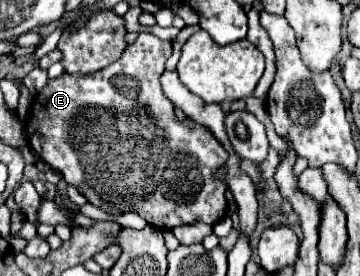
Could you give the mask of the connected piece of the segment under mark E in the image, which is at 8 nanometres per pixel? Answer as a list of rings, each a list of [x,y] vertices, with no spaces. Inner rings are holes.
[[[139,32],[137,40],[125,48],[125,52],[121,54],[121,58],[115,62],[115,64],[109,64],[107,68],[99,70],[99,72],[93,72],[93,74],[67,74],[63,72],[61,76],[49,80],[35,96],[33,100],[33,106],[31,106],[31,116],[29,116],[29,122],[27,122],[27,138],[29,138],[29,146],[31,150],[43,160],[47,162],[53,170],[57,170],[63,180],[71,186],[75,186],[81,194],[87,196],[89,202],[95,202],[95,198],[99,196],[99,208],[107,210],[107,212],[113,212],[113,214],[119,214],[119,212],[137,212],[143,220],[147,220],[147,224],[155,226],[155,228],[161,228],[161,230],[171,230],[175,226],[181,226],[181,224],[195,224],[195,222],[205,222],[205,224],[215,224],[219,222],[225,212],[227,212],[227,200],[225,200],[225,184],[223,182],[217,182],[211,178],[213,170],[217,170],[225,160],[227,160],[227,150],[225,146],[213,136],[213,132],[209,132],[207,126],[203,124],[197,124],[193,120],[185,120],[185,122],[179,122],[175,118],[175,112],[173,112],[173,104],[163,96],[161,92],[161,86],[159,86],[159,76],[163,74],[165,70],[165,62],[167,58],[171,56],[173,52],[173,42],[171,40],[161,40],[149,32]]]

